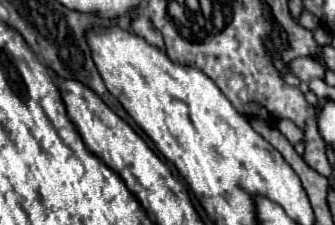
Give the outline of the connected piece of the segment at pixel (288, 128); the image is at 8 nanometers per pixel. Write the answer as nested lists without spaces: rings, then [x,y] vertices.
[[[280,119],[280,121],[276,123],[276,127],[286,135],[286,139],[288,139],[292,145],[296,145],[298,141],[304,139],[302,129],[298,129],[298,127],[296,127],[292,121],[288,121],[288,119]]]

